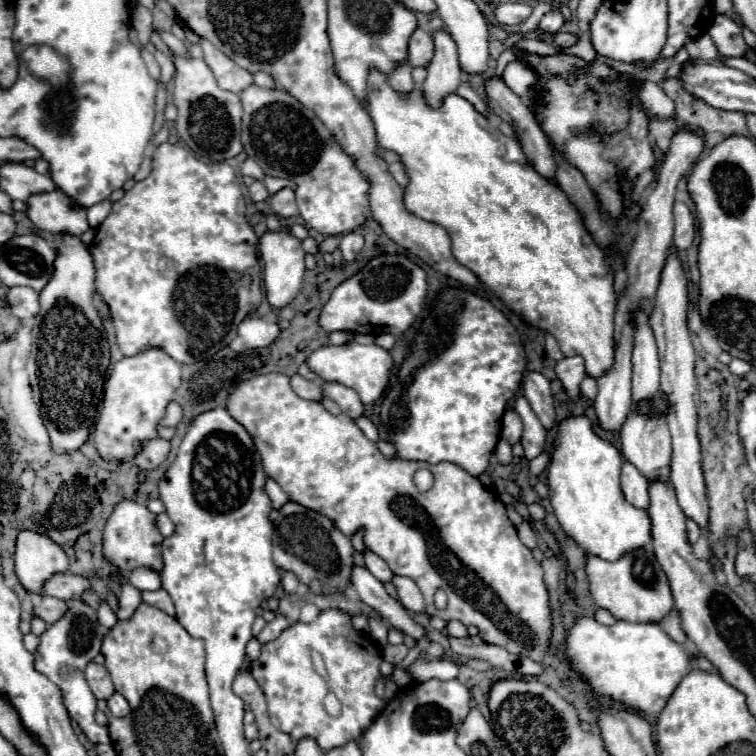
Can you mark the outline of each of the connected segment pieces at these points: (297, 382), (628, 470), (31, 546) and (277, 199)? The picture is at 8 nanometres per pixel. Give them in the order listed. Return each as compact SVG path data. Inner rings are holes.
M294 374L292 376L292 390L300 398L304 398L304 400L316 400L316 402L320 402L324 398L322 384L318 380L306 380L300 374Z
M624 462L622 468L622 492L626 500L636 508L648 508L650 496L648 496L648 480L636 470L634 464Z
M20 532L14 562L20 584L32 594L42 594L46 580L54 574L68 572L68 556L64 550L38 532Z
M282 188L278 190L274 196L270 196L270 208L276 216L282 218L290 218L290 216L298 216L298 208L296 208L296 198L294 198L294 190L292 188Z

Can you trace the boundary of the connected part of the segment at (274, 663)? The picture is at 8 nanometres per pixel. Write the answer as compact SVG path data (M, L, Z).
M326 610L318 616L316 622L312 624L298 622L286 628L280 638L264 644L262 656L256 662L252 662L252 676L266 696L272 724L276 724L276 728L280 728L282 732L288 732L288 736L292 738L294 736L316 738L324 752L346 746L352 740L358 742L386 706L386 702L374 694L376 680L382 678L380 674L382 656L380 648L370 641L369 637L358 634L352 628L348 614L340 610Z

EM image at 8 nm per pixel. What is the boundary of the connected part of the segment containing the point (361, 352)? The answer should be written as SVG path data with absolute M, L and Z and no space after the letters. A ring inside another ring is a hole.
M346 342L342 346L326 344L318 350L314 350L308 356L306 364L322 382L344 384L344 386L356 390L364 404L374 404L382 396L382 392L388 384L388 376L390 376L390 368L392 368L392 356L376 344L364 346L358 342Z

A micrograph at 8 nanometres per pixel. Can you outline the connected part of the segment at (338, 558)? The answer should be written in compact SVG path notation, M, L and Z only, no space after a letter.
M286 502L278 510L278 518L274 522L274 564L282 570L296 574L302 584L310 584L312 580L322 580L324 594L346 592L350 586L352 566L354 566L354 548L348 536L344 536L326 516L312 512L296 502Z

